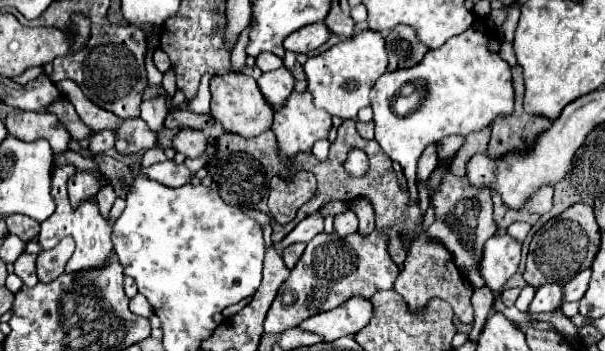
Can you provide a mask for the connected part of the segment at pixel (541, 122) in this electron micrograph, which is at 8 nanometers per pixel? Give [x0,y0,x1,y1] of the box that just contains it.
[488,66,552,156]

